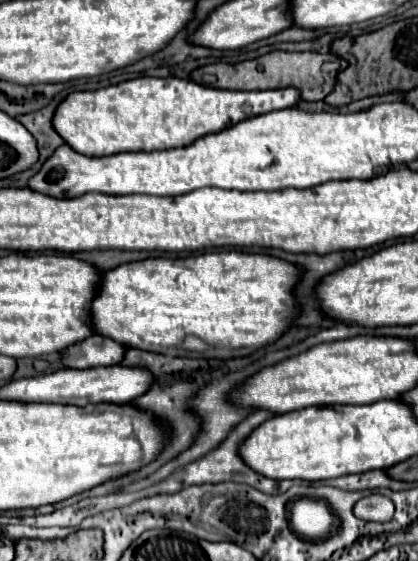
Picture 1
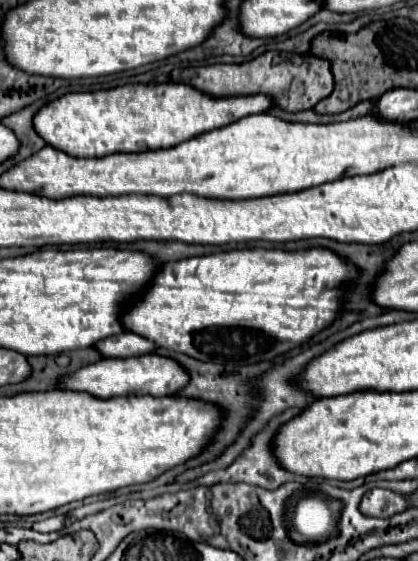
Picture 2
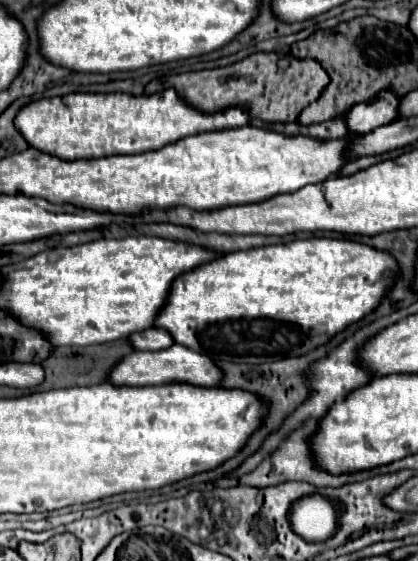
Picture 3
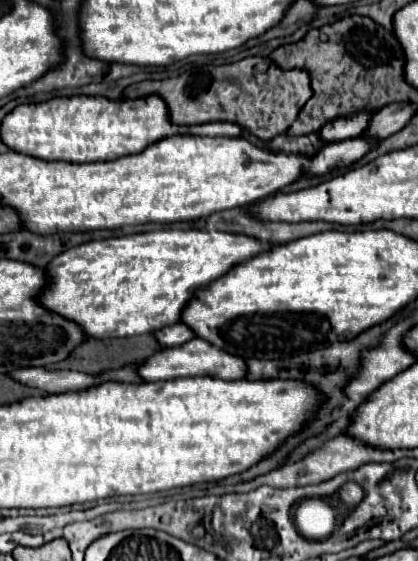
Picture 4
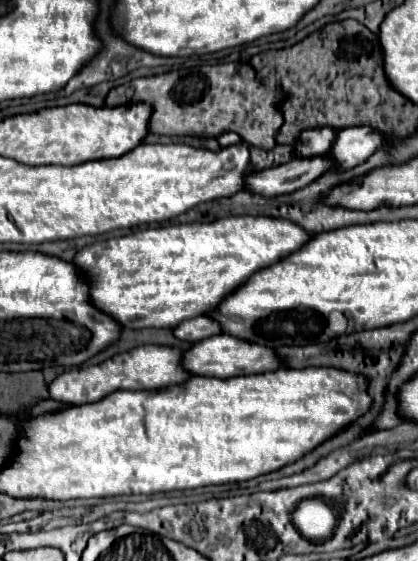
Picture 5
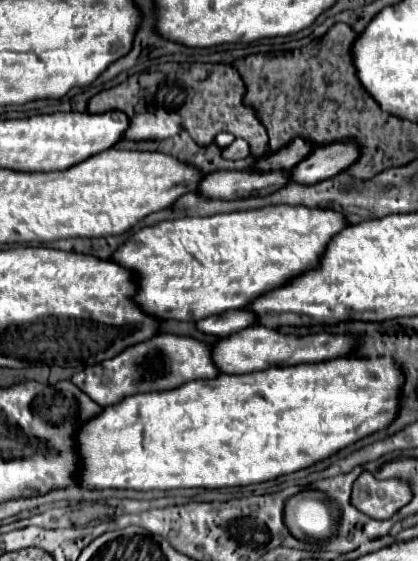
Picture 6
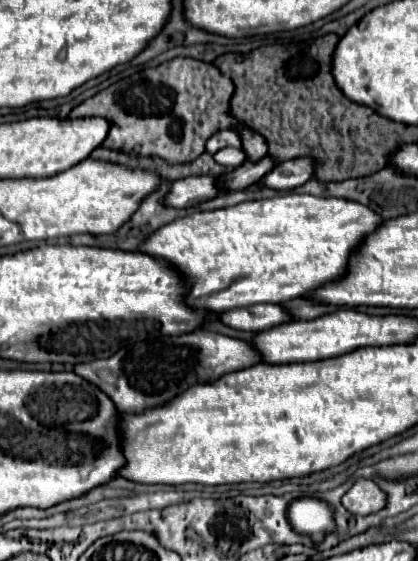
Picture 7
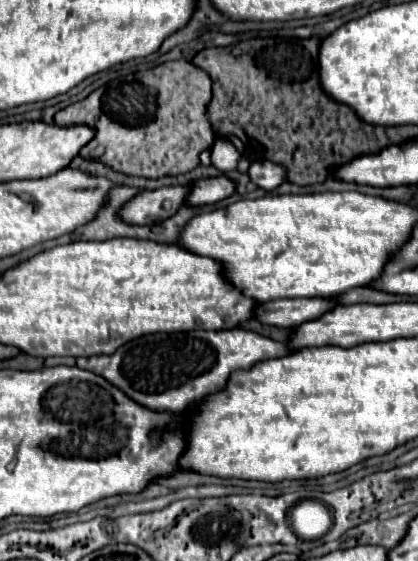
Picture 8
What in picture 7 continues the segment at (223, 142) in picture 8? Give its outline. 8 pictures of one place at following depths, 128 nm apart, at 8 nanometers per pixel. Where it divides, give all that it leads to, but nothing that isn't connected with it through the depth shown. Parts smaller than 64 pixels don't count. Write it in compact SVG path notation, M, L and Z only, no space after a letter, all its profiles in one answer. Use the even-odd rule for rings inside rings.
M226 147L213 155L216 162L228 168L237 168L247 159L246 153L242 148Z

